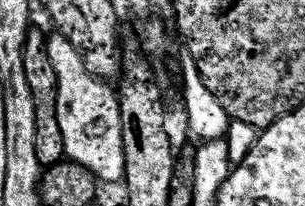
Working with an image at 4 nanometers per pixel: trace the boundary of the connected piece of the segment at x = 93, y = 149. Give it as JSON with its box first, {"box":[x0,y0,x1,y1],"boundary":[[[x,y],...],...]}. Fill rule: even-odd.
{"box":[46,34,124,181],"boundary":[[[52,34],[47,37],[46,47],[50,66],[54,66],[56,79],[56,117],[62,129],[64,156],[71,163],[81,164],[97,181],[124,179],[124,143],[120,101],[111,83],[105,82],[82,62],[82,54],[65,36]]]}

